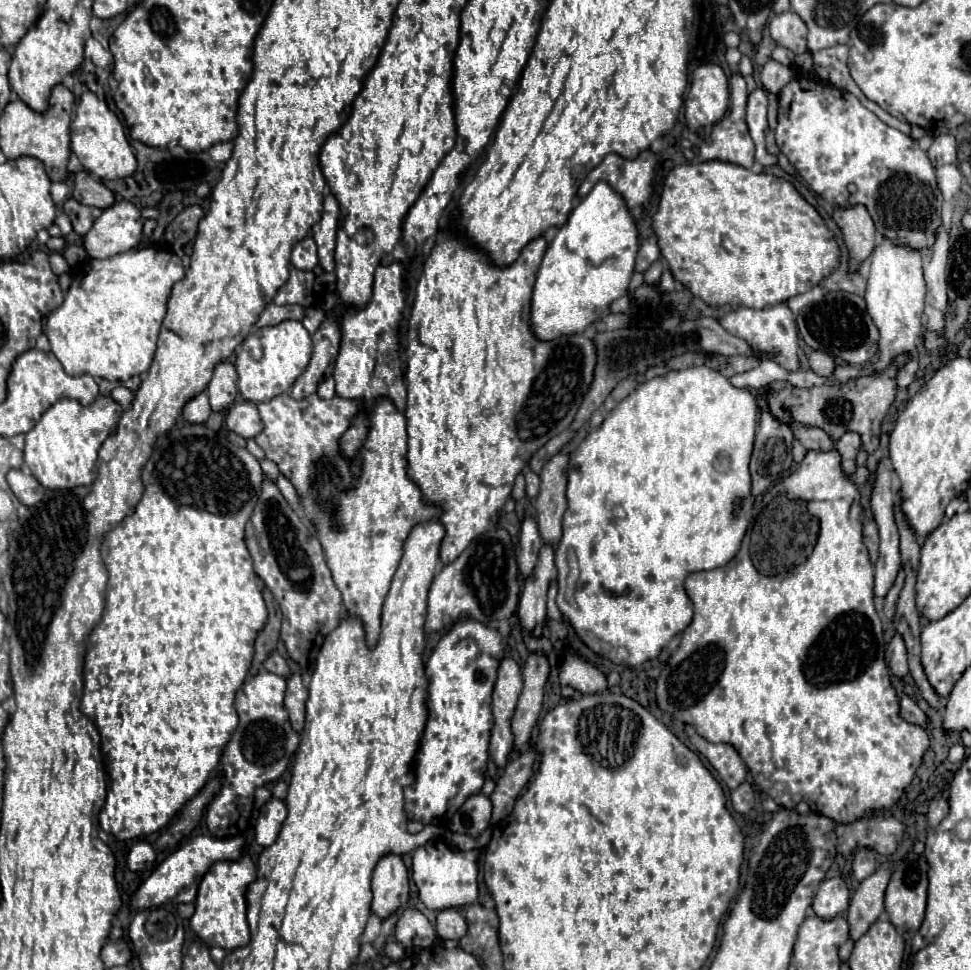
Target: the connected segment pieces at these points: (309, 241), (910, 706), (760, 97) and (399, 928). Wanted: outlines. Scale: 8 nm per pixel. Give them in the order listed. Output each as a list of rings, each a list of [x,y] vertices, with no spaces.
[[[310,235],[306,239],[302,239],[300,243],[296,243],[296,247],[292,249],[292,265],[300,271],[310,271],[318,265],[316,243]]]
[[[904,695],[902,699],[900,699],[900,717],[904,719],[904,721],[908,721],[908,723],[916,723],[916,725],[920,725],[920,727],[928,727],[928,719],[926,719],[926,715],[924,715],[924,711],[908,697],[908,695]]]
[[[756,89],[754,93],[748,95],[746,123],[748,123],[750,135],[756,143],[756,161],[762,163],[764,167],[770,167],[770,165],[776,165],[776,155],[770,155],[766,151],[766,137],[764,137],[764,131],[768,127],[766,109],[768,109],[768,99],[766,99],[764,89]]]
[[[406,909],[396,923],[394,937],[404,947],[432,947],[436,931],[418,909]]]

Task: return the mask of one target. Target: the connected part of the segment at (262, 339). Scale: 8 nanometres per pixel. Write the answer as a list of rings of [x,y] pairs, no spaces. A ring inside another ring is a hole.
[[[284,321],[272,327],[254,329],[236,349],[236,371],[240,395],[250,403],[264,403],[290,391],[298,375],[304,373],[312,355],[312,337],[300,321]]]

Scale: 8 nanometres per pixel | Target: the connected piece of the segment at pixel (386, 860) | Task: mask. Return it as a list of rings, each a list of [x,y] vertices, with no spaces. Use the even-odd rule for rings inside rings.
[[[386,855],[378,861],[372,877],[372,913],[384,921],[408,901],[408,871],[398,855]]]

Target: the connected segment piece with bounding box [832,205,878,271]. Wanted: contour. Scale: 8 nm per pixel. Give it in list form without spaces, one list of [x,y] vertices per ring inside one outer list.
[[[864,205],[834,207],[832,217],[844,233],[844,243],[850,251],[850,271],[856,271],[876,247],[878,237],[874,221]]]

